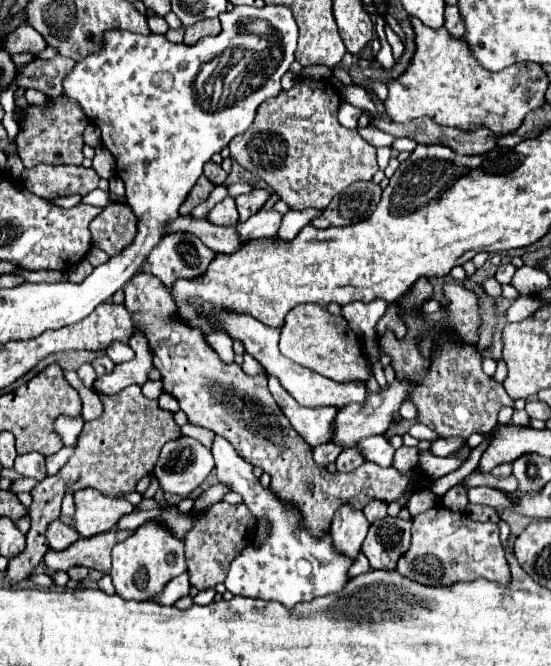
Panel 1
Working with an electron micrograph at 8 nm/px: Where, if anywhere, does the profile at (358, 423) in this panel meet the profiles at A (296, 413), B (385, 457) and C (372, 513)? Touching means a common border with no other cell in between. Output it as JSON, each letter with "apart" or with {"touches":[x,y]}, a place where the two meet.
{"A":{"touches":[330,426]},"B":{"touches":[368,436]},"C":"apart"}

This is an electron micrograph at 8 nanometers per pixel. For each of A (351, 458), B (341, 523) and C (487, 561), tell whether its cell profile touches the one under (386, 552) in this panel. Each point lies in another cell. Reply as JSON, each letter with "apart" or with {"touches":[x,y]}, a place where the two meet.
{"A":"apart","B":{"touches":[364,537]},"C":{"touches":[409,544]}}

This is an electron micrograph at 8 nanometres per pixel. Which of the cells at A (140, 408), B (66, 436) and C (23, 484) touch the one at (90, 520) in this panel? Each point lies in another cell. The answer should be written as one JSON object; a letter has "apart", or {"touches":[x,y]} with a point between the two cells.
{"A":{"touches":[91,487]},"B":"apart","C":"apart"}

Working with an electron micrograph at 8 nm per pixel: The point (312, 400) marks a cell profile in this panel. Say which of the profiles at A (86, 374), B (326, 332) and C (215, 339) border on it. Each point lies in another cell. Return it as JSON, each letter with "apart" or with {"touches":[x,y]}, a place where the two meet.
{"A":"apart","B":{"touches":[311,368]},"C":{"touches":[227,334]}}

